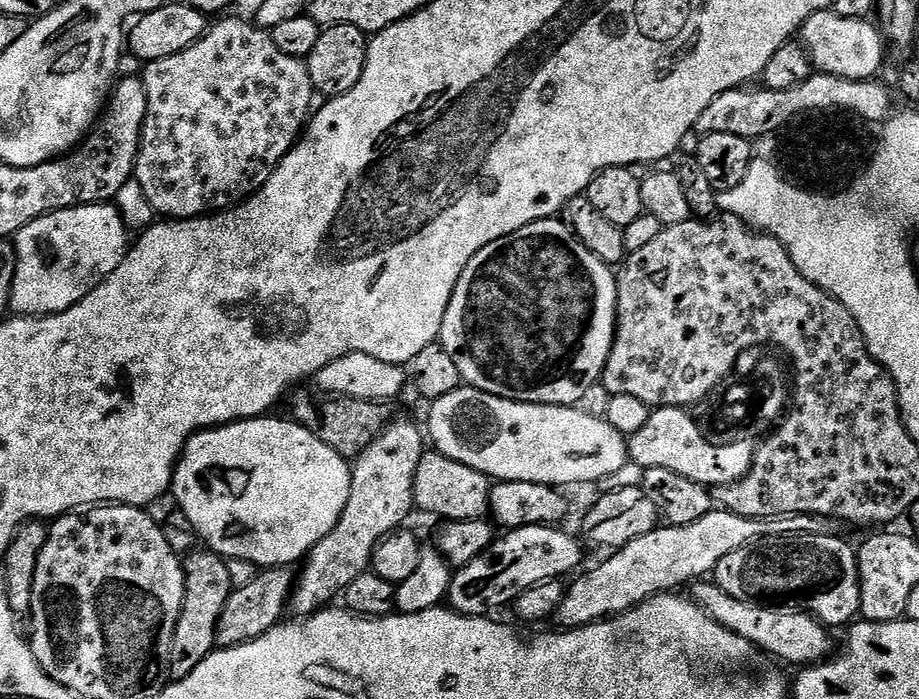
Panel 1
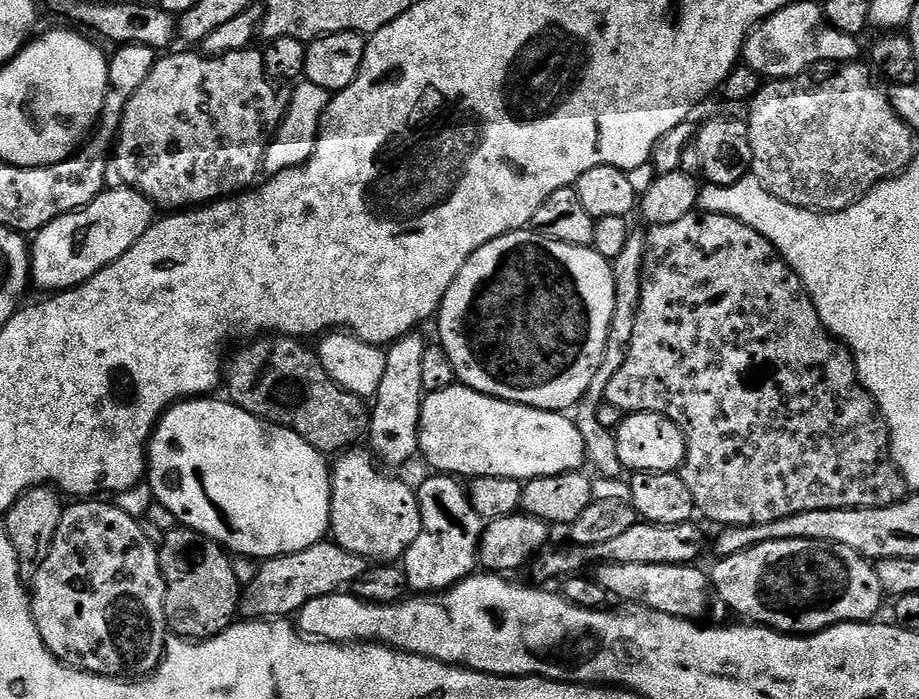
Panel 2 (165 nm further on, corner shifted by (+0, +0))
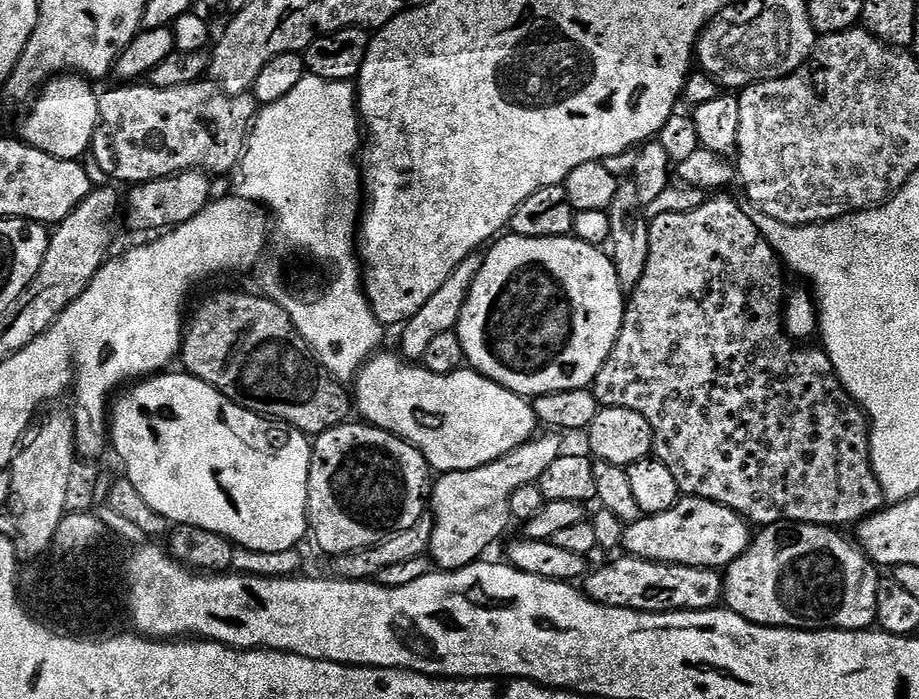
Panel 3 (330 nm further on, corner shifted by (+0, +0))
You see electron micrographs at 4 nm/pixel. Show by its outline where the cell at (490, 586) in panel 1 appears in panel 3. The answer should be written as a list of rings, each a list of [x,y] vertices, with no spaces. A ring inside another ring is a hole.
[[[684,496],[674,506],[670,506],[670,510],[662,510],[662,514],[653,516],[641,515],[640,519],[627,525],[624,529],[622,548],[627,555],[637,556],[643,560],[723,570],[746,551],[749,543],[750,525],[734,509],[722,506],[718,502],[710,502],[706,498]]]

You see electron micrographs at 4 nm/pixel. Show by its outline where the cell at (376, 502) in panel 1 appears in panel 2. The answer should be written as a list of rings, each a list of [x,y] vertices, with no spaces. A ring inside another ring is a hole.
[[[416,330],[407,332],[386,348],[386,370],[374,397],[376,405],[373,403],[370,408],[366,437],[367,443],[372,443],[371,451],[385,465],[406,463],[412,455],[417,455],[420,447],[420,411],[426,395],[422,386],[422,358],[428,349],[420,334]]]

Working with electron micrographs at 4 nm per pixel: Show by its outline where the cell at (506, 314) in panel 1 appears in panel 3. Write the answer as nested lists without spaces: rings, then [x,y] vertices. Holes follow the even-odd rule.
[[[504,234],[483,253],[483,257],[482,270],[478,270],[478,278],[474,278],[474,284],[470,286],[470,294],[466,298],[466,304],[462,306],[462,314],[454,329],[462,342],[465,361],[480,375],[490,378],[506,390],[525,398],[535,398],[554,392],[578,390],[591,386],[596,380],[596,375],[602,370],[606,358],[610,358],[610,350],[614,350],[624,321],[626,292],[620,287],[611,255],[599,247],[577,239],[572,234],[554,238],[526,238],[525,236]]]

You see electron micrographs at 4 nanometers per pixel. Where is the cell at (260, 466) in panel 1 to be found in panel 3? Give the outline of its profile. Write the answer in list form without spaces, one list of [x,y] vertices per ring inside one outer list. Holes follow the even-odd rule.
[[[183,370],[165,371],[163,374],[149,376],[131,386],[125,387],[115,397],[110,408],[110,444],[120,455],[124,463],[123,475],[134,484],[138,493],[146,500],[146,504],[168,520],[173,525],[189,524],[198,526],[202,530],[210,530],[219,536],[225,536],[233,545],[241,548],[249,548],[255,552],[281,552],[290,550],[299,545],[303,536],[309,535],[308,527],[308,479],[310,478],[310,458],[312,457],[313,441],[297,428],[291,428],[288,424],[281,424],[266,416],[260,416],[256,412],[246,410],[238,406],[230,398],[226,398],[214,386],[202,382],[197,376],[189,376]]]

